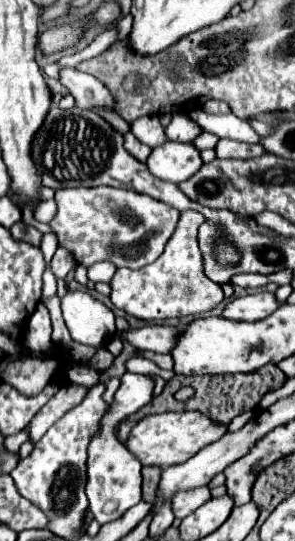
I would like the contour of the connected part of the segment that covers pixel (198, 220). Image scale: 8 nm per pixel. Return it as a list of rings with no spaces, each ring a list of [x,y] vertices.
[[[184,211],[180,215],[178,227],[170,241],[166,243],[164,253],[150,265],[142,269],[118,269],[110,281],[112,285],[112,303],[126,313],[140,317],[144,321],[160,321],[166,317],[198,315],[214,309],[222,299],[222,287],[206,279],[202,253],[198,247],[198,227],[204,223],[204,217],[198,211]]]

